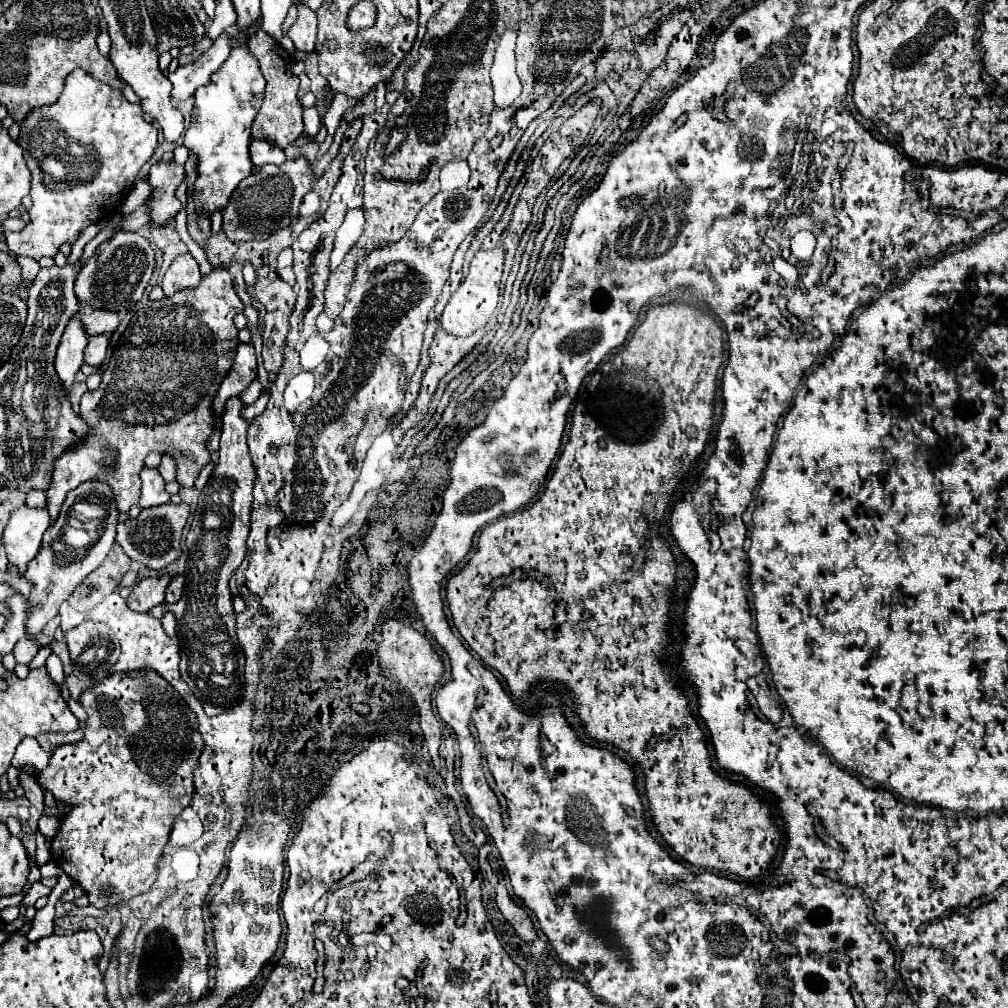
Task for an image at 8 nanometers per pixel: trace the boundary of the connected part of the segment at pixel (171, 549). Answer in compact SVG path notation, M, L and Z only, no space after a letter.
M161 504L155 508L141 510L135 520L127 520L117 524L117 544L125 550L125 554L139 562L141 566L161 570L167 564L175 562L181 556L181 536L189 518L189 504Z

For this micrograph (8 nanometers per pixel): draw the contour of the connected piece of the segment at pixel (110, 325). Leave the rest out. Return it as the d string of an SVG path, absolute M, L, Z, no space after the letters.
M83 304L81 310L77 312L77 316L81 318L85 332L89 336L97 336L97 334L113 334L119 326L119 316L115 312L109 310L99 310L93 306Z

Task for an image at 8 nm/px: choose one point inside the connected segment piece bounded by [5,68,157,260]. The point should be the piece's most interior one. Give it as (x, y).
(84, 151)

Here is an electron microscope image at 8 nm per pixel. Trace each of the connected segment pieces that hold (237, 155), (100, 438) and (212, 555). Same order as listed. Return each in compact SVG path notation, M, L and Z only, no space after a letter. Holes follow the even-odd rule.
M247 44L235 46L227 62L211 76L211 82L197 88L197 118L183 134L183 146L187 146L193 156L197 156L197 180L191 192L197 216L211 216L213 212L227 206L235 186L239 186L239 182L251 174L251 122L255 120L255 114L263 102L263 90L265 78L257 60L249 54Z
M215 268L209 276L203 276L199 286L193 290L181 290L167 300L163 298L159 302L145 304L137 310L127 330L123 332L119 344L113 348L107 370L101 374L103 380L99 388L93 392L85 392L81 398L79 414L91 426L91 436L81 446L69 450L55 462L51 488L47 490L47 510L51 514L51 522L59 516L61 504L65 502L69 490L91 480L107 482L115 496L117 510L129 512L129 508L139 502L139 472L143 470L143 460L149 452L171 456L177 464L177 482L183 488L195 486L201 468L209 464L207 438L211 436L215 426L213 396L233 366L235 350L239 344L239 330L233 324L233 316L239 312L243 312L243 302L235 294L233 278L225 268ZM110 449L119 450L119 462L113 466L105 466L105 454Z
M231 398L225 404L223 412L223 434L219 444L219 464L215 466L209 482L201 490L199 496L199 508L195 514L195 520L191 522L189 534L187 534L187 548L189 548L189 560L185 570L185 588L179 602L167 606L175 618L177 618L177 638L181 644L181 676L195 694L195 698L201 702L207 716L217 716L227 712L231 706L237 706L245 694L243 686L243 674L245 674L245 652L239 646L237 632L235 632L235 612L231 602L231 590L229 590L229 578L239 568L239 564L245 558L247 552L247 536L249 536L249 514L251 514L251 490L255 482L255 468L249 458L247 448L247 428L249 424L241 418L243 404L239 398ZM203 520L223 520L221 528L205 528Z

